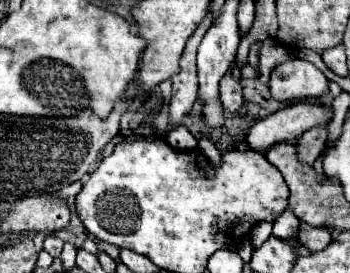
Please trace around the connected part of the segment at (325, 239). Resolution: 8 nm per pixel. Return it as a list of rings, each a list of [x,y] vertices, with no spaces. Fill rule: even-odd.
[[[300,223],[298,231],[300,231],[298,233],[300,245],[308,247],[310,251],[322,251],[332,241],[332,235],[330,235],[330,231],[326,227],[312,227],[308,223]]]

